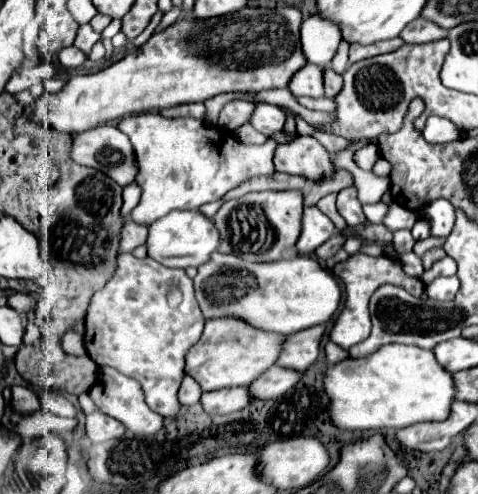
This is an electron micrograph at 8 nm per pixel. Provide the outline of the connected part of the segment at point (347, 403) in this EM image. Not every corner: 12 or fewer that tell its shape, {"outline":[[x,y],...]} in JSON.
{"outline":[[389,344],[325,374],[347,430],[441,422],[455,380]]}

